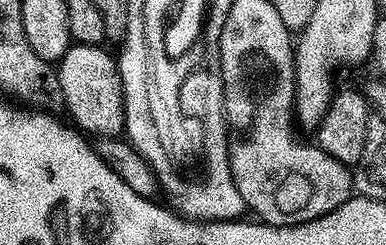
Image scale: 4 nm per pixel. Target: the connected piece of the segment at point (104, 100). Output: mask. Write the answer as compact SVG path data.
M74 43L56 65L64 111L82 133L92 137L117 136L125 126L125 95L114 53L95 44Z

